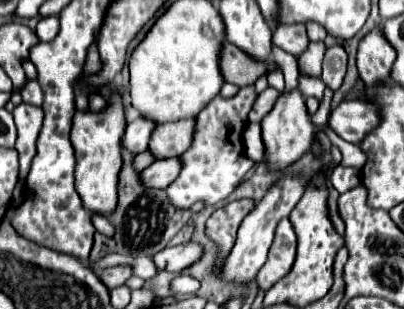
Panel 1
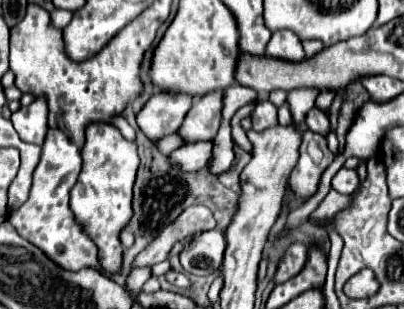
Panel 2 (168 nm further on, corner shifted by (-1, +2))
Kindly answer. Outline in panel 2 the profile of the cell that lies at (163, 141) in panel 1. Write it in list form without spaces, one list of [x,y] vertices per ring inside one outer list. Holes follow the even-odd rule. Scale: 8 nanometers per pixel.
[[[220,90],[196,98],[182,126],[178,128],[178,136],[182,136],[184,144],[192,144],[198,140],[212,140],[220,128],[220,110],[222,110]]]

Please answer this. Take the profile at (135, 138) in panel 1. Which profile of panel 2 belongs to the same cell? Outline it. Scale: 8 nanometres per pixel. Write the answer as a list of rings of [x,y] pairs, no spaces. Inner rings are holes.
[[[154,92],[152,98],[144,104],[144,108],[136,114],[136,124],[146,138],[156,142],[178,130],[190,106],[190,96]]]

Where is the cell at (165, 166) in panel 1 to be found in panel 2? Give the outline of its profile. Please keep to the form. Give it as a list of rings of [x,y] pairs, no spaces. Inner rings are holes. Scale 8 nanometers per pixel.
[[[212,142],[184,144],[168,156],[170,164],[182,172],[198,172],[208,166],[210,158],[212,158]]]

